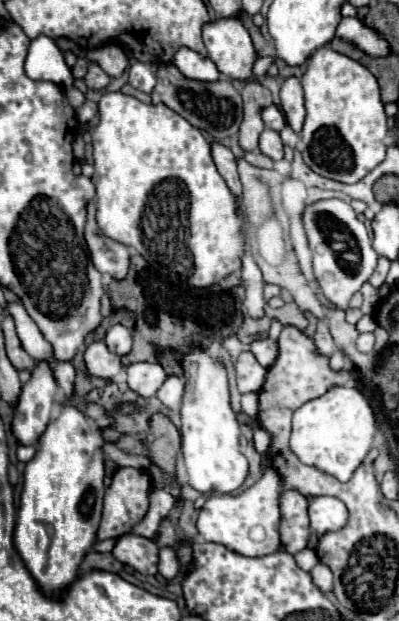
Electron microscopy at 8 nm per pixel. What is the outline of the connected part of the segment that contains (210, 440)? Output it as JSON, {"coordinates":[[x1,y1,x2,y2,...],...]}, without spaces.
{"coordinates":[[194,347,182,359,186,391,182,399,182,455,188,471,188,483,202,495,234,493,248,475,248,461,240,453,240,425,230,407,226,369]]}

